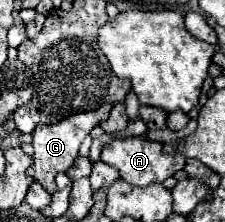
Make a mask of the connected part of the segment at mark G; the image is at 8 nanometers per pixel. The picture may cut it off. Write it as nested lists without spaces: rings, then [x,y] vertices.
[[[101,105],[99,111],[89,111],[89,113],[77,113],[77,115],[71,115],[55,125],[41,125],[35,129],[33,133],[33,147],[35,147],[35,163],[27,169],[27,173],[39,181],[49,193],[55,193],[57,185],[55,185],[55,175],[57,173],[65,173],[77,159],[79,155],[79,145],[83,143],[83,139],[89,135],[89,131],[99,125],[101,121],[105,121],[109,117],[109,111],[111,111],[113,105]]]

